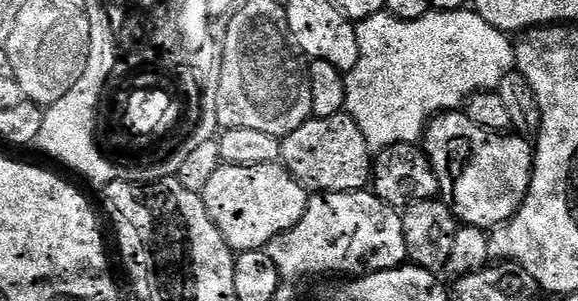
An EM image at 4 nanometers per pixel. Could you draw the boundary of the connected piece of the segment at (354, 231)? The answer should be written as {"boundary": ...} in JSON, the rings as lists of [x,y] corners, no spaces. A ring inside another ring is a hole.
{"boundary":[[[371,191],[312,193],[306,215],[290,231],[272,240],[266,251],[285,282],[323,273],[344,273],[340,275],[355,279],[365,273],[396,269],[408,261],[401,210],[390,207]]]}

